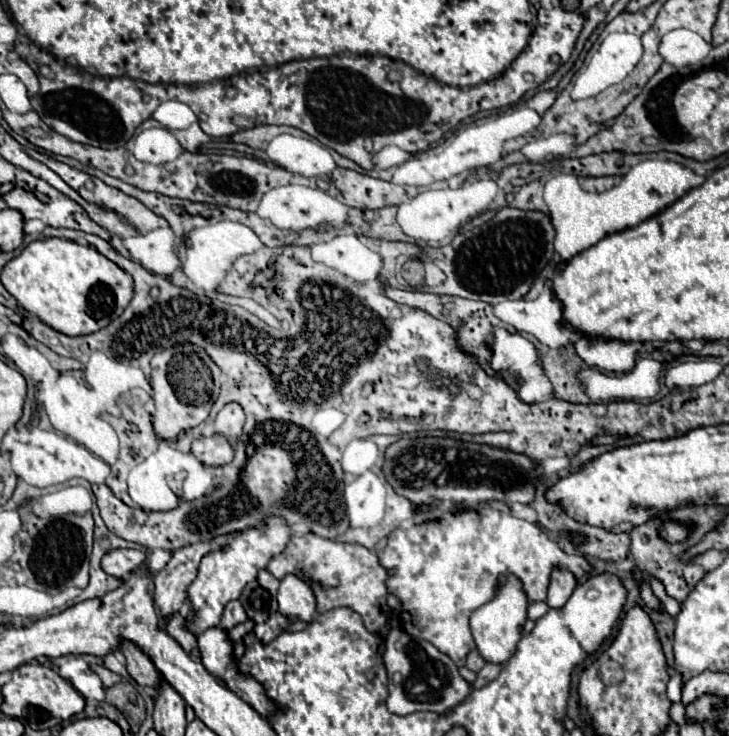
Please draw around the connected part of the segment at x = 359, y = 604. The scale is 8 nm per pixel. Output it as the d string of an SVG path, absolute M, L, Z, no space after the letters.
M313 532L305 536L291 536L285 550L269 562L267 570L273 572L273 576L277 576L279 580L287 572L291 572L309 582L317 598L317 612L327 612L333 608L351 608L363 618L365 628L373 634L379 632L387 622L387 572L379 564L377 556L361 544L333 542Z

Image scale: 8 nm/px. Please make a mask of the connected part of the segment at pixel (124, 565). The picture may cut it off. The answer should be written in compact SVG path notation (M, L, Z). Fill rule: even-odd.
M115 548L101 558L101 568L119 580L125 580L125 576L129 576L129 572L133 572L133 568L139 568L145 560L147 556L143 550Z

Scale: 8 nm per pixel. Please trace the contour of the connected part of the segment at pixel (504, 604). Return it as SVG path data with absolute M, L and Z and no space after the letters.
M513 574L499 576L495 596L489 602L485 602L481 608L477 608L469 620L477 650L487 662L505 664L505 660L513 656L515 646L523 636L523 624L527 620L527 606L529 606L529 600L527 600L527 592L523 590L521 580Z

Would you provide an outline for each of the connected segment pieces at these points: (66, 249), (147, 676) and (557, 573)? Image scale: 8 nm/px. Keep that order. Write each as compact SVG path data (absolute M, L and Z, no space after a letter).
M63 238L31 242L19 256L5 264L1 282L27 312L67 336L97 332L115 314L121 316L133 298L133 278L125 270L105 258L97 248Z
M121 640L119 644L119 652L125 656L125 668L129 672L129 676L141 684L141 686L151 686L157 688L157 680L159 680L159 672L153 666L153 662L149 660L149 656L133 642L129 640Z
M553 568L549 592L547 592L547 604L551 608L561 608L569 600L575 586L577 586L577 578L569 570Z

